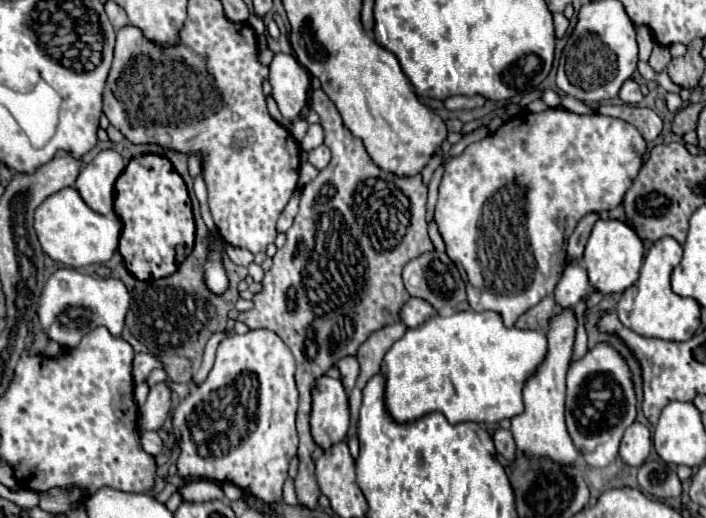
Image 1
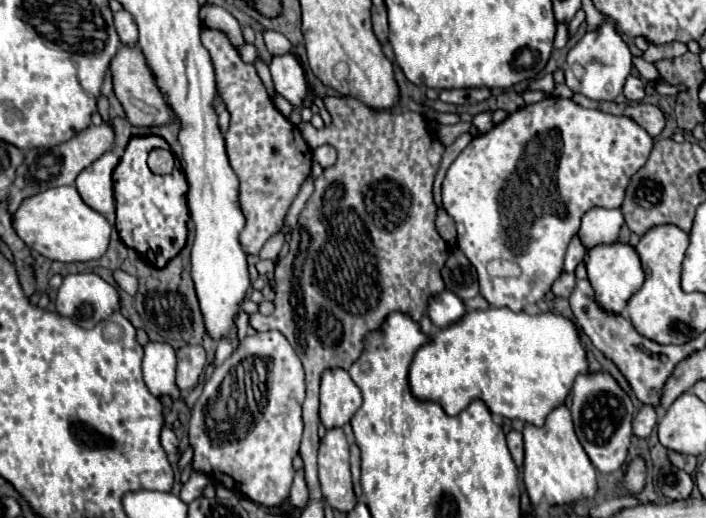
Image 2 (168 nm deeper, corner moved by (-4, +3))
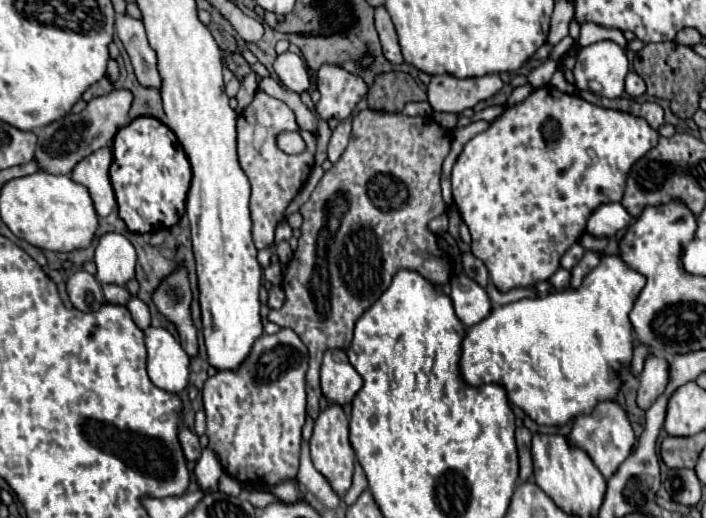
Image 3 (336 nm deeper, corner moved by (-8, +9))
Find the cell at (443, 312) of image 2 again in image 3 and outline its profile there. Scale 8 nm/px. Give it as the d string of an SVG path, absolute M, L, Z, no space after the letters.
M454 275L450 279L450 299L456 311L456 317L466 325L476 325L476 321L482 321L492 305L486 295L486 291L466 275Z

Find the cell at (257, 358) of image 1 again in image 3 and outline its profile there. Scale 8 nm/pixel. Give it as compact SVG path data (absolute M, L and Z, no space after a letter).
M280 329L274 335L262 335L238 369L224 369L208 377L202 391L206 413L208 447L218 455L224 471L240 483L274 487L284 479L296 479L302 427L306 421L306 383L308 349L292 329Z

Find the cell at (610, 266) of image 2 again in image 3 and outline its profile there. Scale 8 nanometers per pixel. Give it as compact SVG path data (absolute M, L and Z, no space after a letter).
M602 255L598 267L594 267L588 277L582 281L580 289L566 289L566 291L556 291L556 293L550 293L546 297L538 297L538 299L522 299L522 301L516 301L516 303L508 303L508 305L502 305L502 307L494 307L490 311L490 315L486 319L482 319L480 323L472 325L466 329L466 335L464 335L464 341L462 341L462 355L460 355L460 375L464 379L466 385L470 387L478 387L478 385L486 385L486 383L498 383L506 389L506 395L508 395L508 401L516 407L520 407L532 421L536 421L538 425L564 425L568 423L570 419L574 419L578 413L590 413L596 405L596 401L602 401L602 399L616 399L616 393L618 393L618 387L620 387L620 379L618 379L618 369L624 369L624 365L632 359L632 325L630 325L630 319L628 319L628 313L640 293L640 289L644 287L644 281L646 277L634 269L630 269L624 259L620 255Z

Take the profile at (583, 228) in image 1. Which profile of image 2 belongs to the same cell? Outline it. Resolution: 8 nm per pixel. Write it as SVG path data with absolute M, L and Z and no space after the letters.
M574 237L574 239L570 241L570 247L568 247L566 257L564 257L564 271L574 273L576 265L578 265L582 259L584 259L584 247L582 247L580 239L578 239L578 237Z

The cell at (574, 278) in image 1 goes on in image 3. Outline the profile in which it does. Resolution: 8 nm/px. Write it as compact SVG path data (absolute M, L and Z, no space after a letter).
M558 269L558 271L550 277L550 283L560 291L560 289L568 289L568 287L570 287L570 279L572 279L570 271L566 271L566 269Z

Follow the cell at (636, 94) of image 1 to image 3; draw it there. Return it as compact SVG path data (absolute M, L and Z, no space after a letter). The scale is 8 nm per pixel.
M630 71L628 77L626 77L626 93L628 93L630 97L640 97L644 91L646 91L646 87L644 87L642 77L640 77L638 73Z

